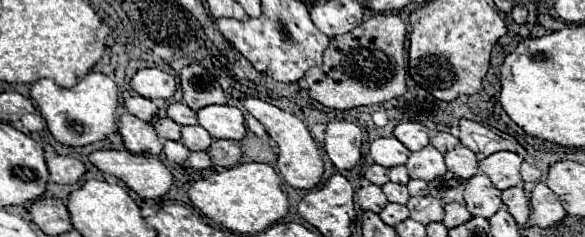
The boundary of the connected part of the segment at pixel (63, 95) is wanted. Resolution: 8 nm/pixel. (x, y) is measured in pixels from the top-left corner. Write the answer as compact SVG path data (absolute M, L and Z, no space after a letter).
M90 71L84 79L78 81L76 87L64 89L58 87L50 79L40 79L30 87L32 101L38 103L42 117L54 139L62 145L82 147L88 143L102 141L108 133L116 131L116 107L118 107L118 87L116 83L102 75Z

